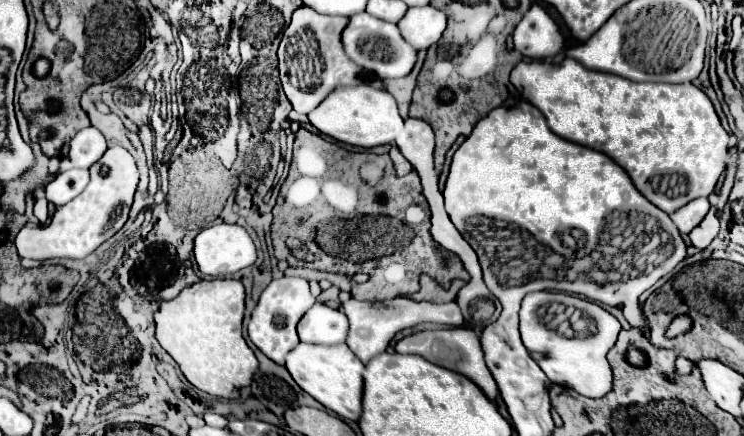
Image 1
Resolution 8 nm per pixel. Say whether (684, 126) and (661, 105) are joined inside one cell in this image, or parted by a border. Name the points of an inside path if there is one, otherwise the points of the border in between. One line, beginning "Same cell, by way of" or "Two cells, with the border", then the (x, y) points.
Same cell, by way of (672, 112)

